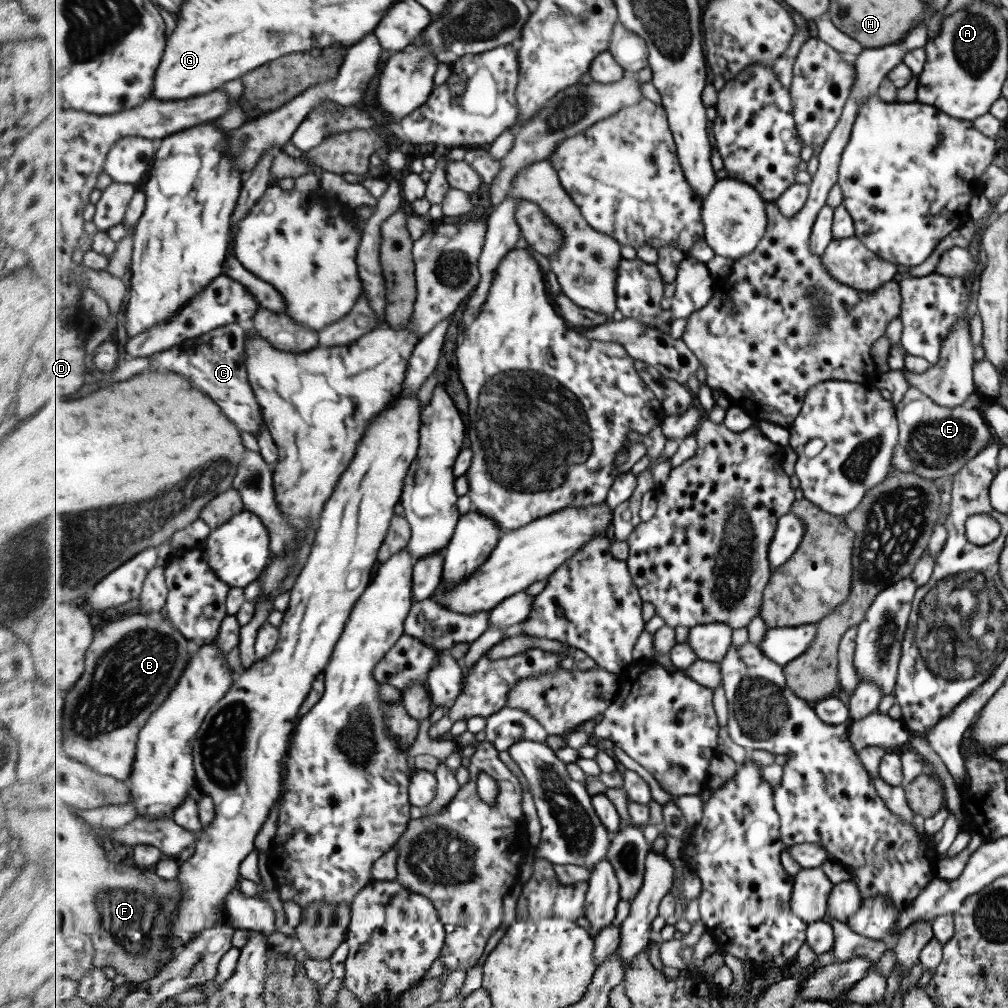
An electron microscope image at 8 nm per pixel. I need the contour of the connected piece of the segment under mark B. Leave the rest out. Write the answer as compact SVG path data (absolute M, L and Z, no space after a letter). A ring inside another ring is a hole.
M133 614L109 624L107 632L105 628L99 630L88 651L87 672L66 696L63 714L66 758L88 764L99 774L129 781L141 730L180 684L192 658L189 655L189 639L170 621L166 622L155 614Z

